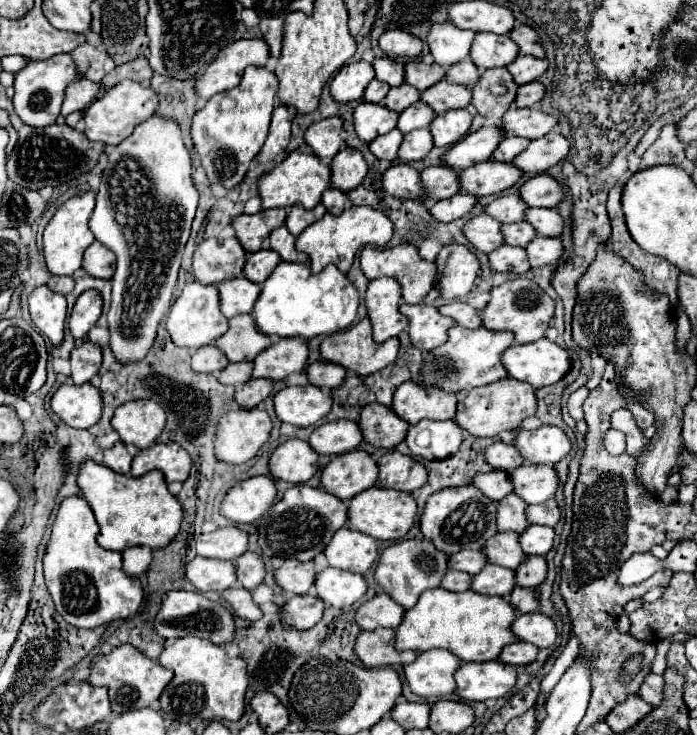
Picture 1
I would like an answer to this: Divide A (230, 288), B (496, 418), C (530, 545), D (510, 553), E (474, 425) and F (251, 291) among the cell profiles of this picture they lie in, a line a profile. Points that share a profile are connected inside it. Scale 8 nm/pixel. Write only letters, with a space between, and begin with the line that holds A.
A F
B E
C
D

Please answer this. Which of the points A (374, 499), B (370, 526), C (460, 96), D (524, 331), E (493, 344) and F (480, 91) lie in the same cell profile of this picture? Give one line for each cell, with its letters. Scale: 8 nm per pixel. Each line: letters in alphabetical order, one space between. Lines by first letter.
A B
C
D
E
F

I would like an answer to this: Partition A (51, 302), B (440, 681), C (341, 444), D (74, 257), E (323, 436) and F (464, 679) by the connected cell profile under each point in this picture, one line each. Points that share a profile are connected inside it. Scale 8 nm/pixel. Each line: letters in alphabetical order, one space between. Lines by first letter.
A
B
C E
D
F

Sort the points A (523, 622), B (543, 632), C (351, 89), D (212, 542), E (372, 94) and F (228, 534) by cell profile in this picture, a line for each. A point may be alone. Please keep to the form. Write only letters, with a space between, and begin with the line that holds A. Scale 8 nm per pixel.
A B
C
D F
E

